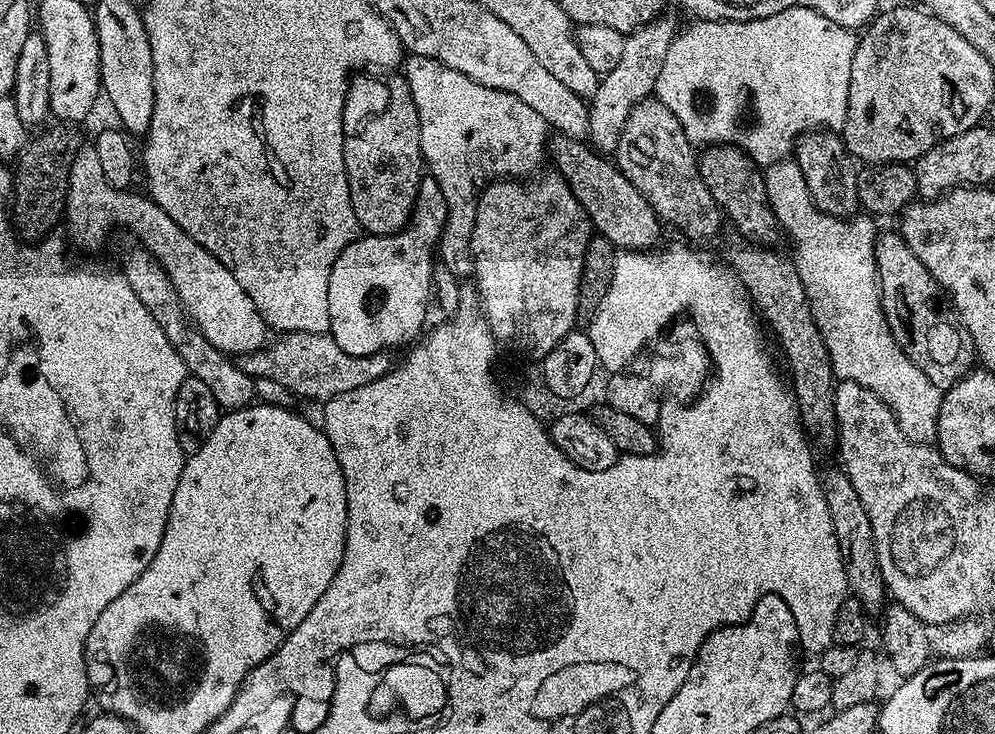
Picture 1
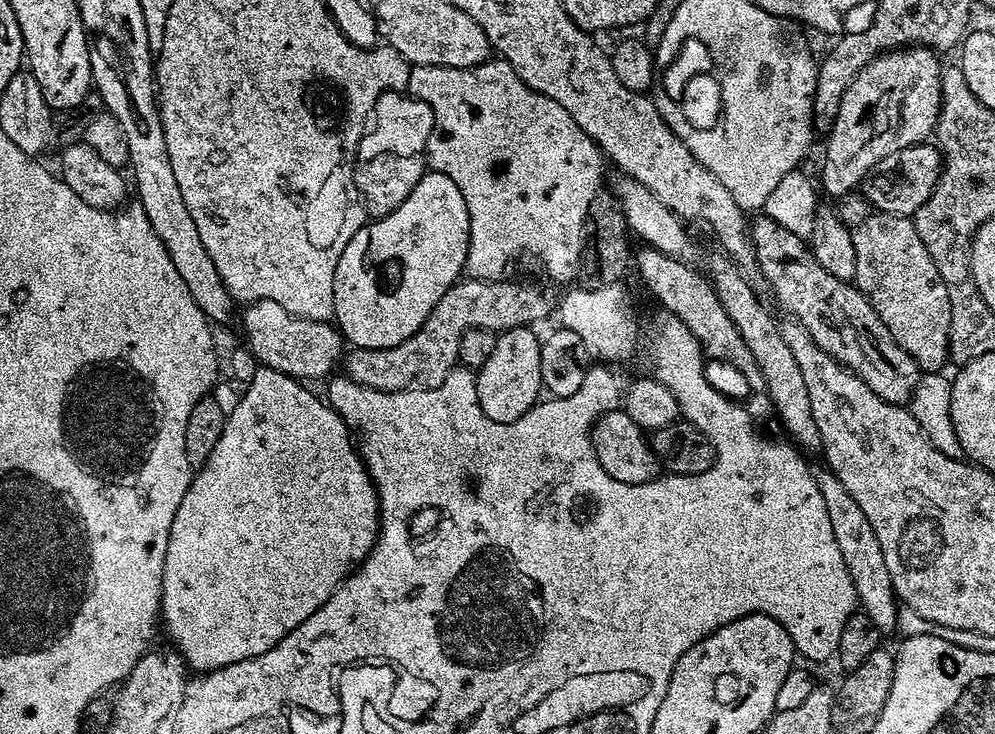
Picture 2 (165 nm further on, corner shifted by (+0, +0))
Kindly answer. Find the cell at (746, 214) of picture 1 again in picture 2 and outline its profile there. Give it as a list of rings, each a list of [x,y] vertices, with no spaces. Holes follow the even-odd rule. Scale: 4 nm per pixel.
[[[766,214],[756,218],[750,224],[756,268],[768,279],[777,302],[792,315],[789,317],[802,325],[826,354],[866,382],[878,398],[891,404],[907,405],[916,384],[922,379],[922,370],[914,358],[894,342],[890,330],[886,330],[886,322],[882,322],[872,303],[860,293],[855,283],[839,280],[834,274],[822,270],[805,237],[786,230],[784,223],[772,220]]]

